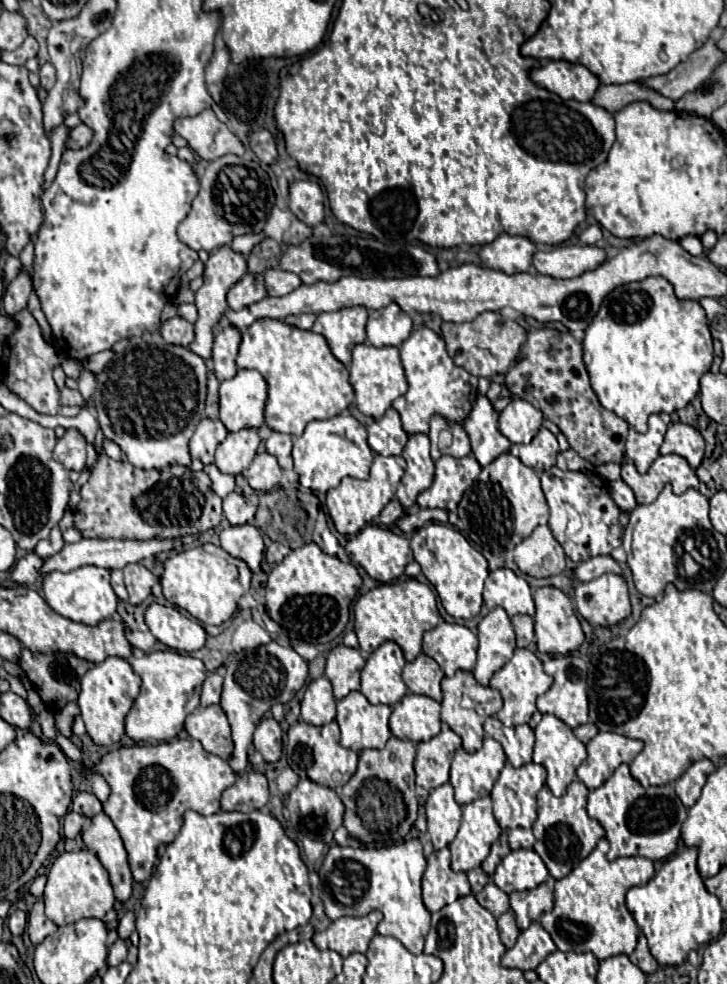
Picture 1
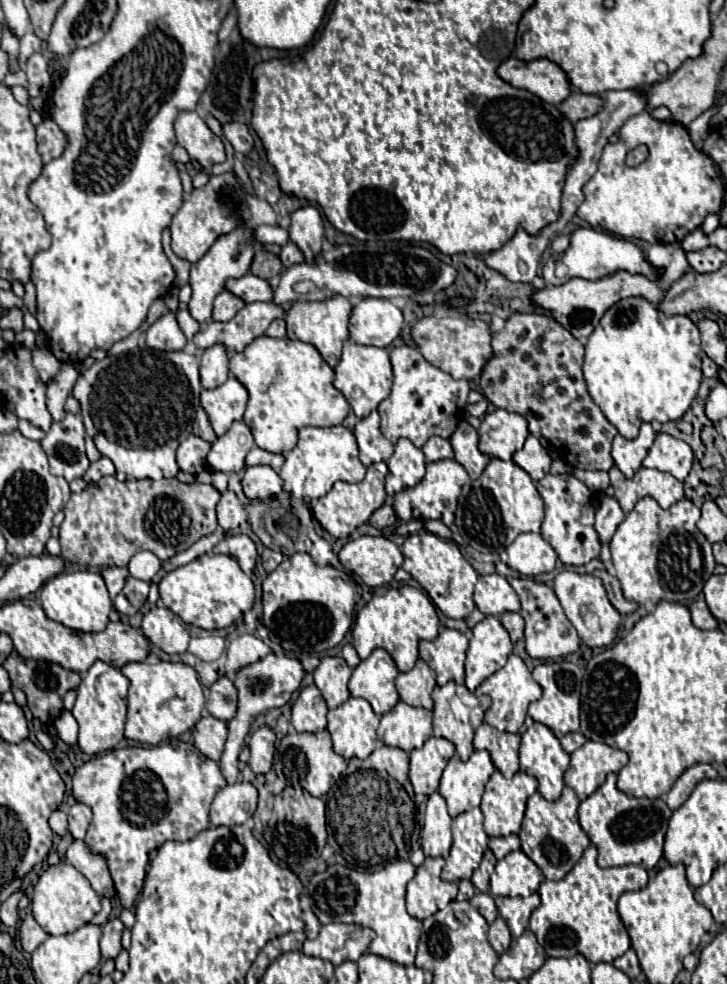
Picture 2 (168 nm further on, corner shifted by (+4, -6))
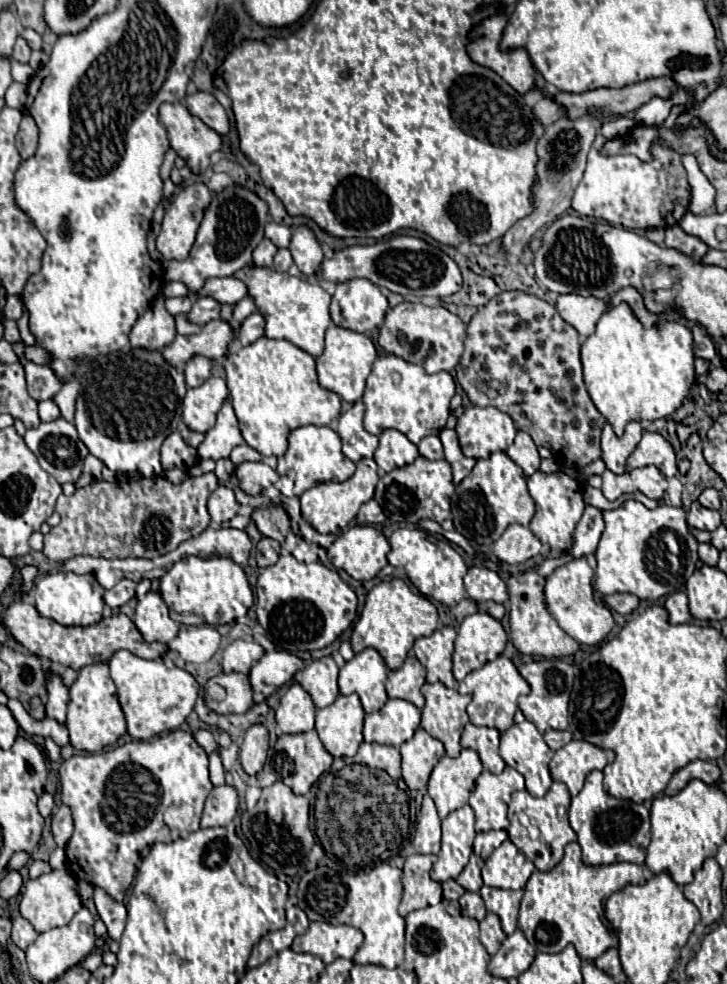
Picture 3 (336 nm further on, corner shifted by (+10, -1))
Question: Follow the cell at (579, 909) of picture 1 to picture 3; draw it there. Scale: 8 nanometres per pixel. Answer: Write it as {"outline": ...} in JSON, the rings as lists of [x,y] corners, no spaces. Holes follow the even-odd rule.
{"outline":[[[567,844],[563,860],[553,870],[535,870],[525,884],[519,908],[519,928],[537,952],[553,954],[561,952],[567,944],[573,944],[583,960],[595,960],[605,950],[617,946],[617,936],[605,924],[605,902],[613,892],[629,884],[645,884],[643,868],[639,864],[617,862],[587,866],[581,862],[579,844]]]}

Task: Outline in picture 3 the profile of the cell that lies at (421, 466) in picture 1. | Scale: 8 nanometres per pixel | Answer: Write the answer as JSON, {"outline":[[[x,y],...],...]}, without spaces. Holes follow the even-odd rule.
{"outline":[[[383,430],[379,436],[379,448],[375,450],[375,462],[381,472],[411,464],[419,456],[417,446],[397,430]]]}

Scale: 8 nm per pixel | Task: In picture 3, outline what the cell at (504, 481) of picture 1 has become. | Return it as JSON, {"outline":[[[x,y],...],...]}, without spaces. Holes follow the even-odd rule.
{"outline":[[[505,452],[477,460],[471,474],[457,486],[457,502],[451,506],[455,530],[481,550],[489,550],[509,524],[527,526],[535,514],[535,502],[529,496],[525,480],[523,470]]]}

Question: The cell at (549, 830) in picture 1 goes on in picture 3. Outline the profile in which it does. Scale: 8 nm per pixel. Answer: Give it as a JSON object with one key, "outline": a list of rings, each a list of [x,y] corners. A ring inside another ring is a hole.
{"outline":[[[553,782],[543,798],[535,798],[527,790],[523,790],[523,792],[515,792],[513,800],[509,802],[507,816],[509,816],[511,826],[509,826],[507,834],[509,834],[511,842],[535,864],[537,870],[545,872],[545,870],[551,870],[553,866],[557,866],[557,862],[561,862],[561,858],[563,858],[565,844],[577,840],[577,836],[567,820],[567,806],[569,806],[569,790],[563,782]],[[521,816],[527,816],[529,824],[539,830],[537,836],[531,836],[529,828],[521,822]]]}

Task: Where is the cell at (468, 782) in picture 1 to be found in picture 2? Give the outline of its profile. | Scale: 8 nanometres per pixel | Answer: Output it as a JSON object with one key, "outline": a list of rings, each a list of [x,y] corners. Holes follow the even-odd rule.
{"outline":[[[473,751],[467,761],[461,761],[457,755],[449,759],[439,793],[445,797],[449,815],[457,817],[473,807],[479,807],[485,783],[495,773],[495,765],[491,763],[489,751]]]}

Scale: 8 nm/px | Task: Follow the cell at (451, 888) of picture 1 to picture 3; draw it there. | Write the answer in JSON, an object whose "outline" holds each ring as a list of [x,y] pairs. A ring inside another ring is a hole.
{"outline":[[[411,854],[403,864],[403,900],[399,906],[399,914],[407,916],[413,910],[438,904],[443,899],[441,883],[430,877],[431,866],[437,856]]]}

